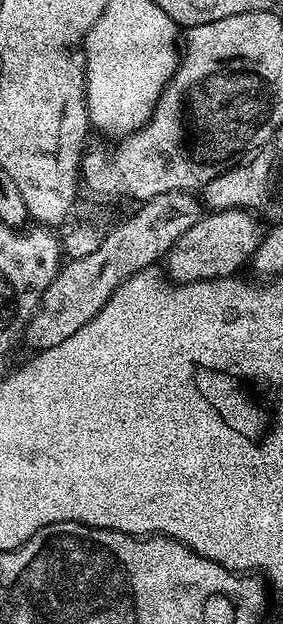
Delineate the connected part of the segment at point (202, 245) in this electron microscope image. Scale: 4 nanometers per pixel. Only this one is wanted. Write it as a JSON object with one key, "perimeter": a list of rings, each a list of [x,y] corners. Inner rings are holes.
{"perimeter":[[[217,211],[204,214],[176,241],[165,256],[166,274],[177,283],[196,283],[202,279],[226,279],[250,264],[251,256],[261,245],[265,234],[260,216],[250,211]]]}

